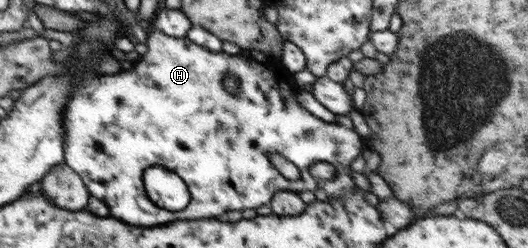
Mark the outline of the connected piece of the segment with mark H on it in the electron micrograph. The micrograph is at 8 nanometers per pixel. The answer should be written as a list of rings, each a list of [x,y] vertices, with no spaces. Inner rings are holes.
[[[153,27],[149,35],[145,40],[145,47],[147,51],[140,55],[139,61],[133,63],[133,67],[130,71],[122,71],[121,73],[107,75],[99,74],[98,76],[87,76],[85,80],[81,80],[77,86],[73,86],[73,92],[67,100],[67,110],[63,110],[63,123],[65,123],[65,159],[66,164],[75,170],[85,182],[88,188],[88,192],[92,197],[99,199],[107,205],[109,209],[109,215],[111,217],[119,217],[121,221],[129,221],[129,225],[143,225],[143,227],[151,227],[151,225],[161,225],[161,223],[169,223],[169,221],[181,221],[181,219],[209,219],[209,217],[219,217],[221,213],[227,213],[228,211],[239,211],[244,209],[256,210],[261,205],[269,203],[273,195],[276,192],[287,191],[298,194],[300,191],[317,191],[317,189],[323,189],[326,196],[329,197],[345,197],[345,195],[351,195],[355,189],[353,185],[353,179],[349,175],[349,165],[351,161],[361,153],[361,143],[359,143],[359,137],[347,129],[347,127],[341,127],[335,123],[325,123],[317,117],[313,117],[309,111],[305,111],[299,103],[297,103],[297,85],[295,85],[295,77],[293,72],[287,71],[285,67],[281,67],[281,63],[275,61],[275,55],[266,54],[264,51],[259,50],[243,50],[233,55],[225,52],[211,52],[211,50],[205,49],[203,46],[195,44],[195,42],[189,41],[186,36],[182,38],[169,37],[167,34],[161,33],[161,30]],[[225,77],[235,77],[237,79],[237,87],[235,87],[235,93],[228,93],[223,88],[223,79]],[[271,153],[277,153],[281,155],[283,159],[287,159],[299,169],[299,179],[291,181],[285,179],[279,171],[275,169],[275,166],[271,164],[269,155]],[[325,162],[330,163],[335,167],[335,177],[331,179],[325,179],[323,181],[317,181],[311,177],[309,173],[309,166],[313,163]],[[158,165],[168,169],[179,176],[183,183],[187,186],[190,199],[185,209],[180,211],[165,211],[165,209],[157,209],[152,201],[147,199],[145,191],[143,191],[142,175],[143,170],[147,167]]]

